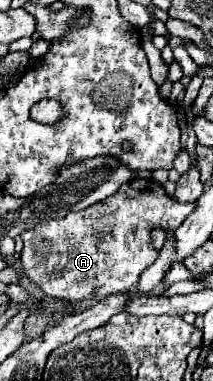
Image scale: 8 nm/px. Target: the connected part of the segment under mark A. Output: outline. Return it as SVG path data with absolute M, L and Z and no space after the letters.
M129 180L101 204L81 212L69 212L65 218L49 220L33 232L25 232L23 252L19 256L21 272L47 296L61 300L103 300L133 288L141 270L151 266L157 252L151 246L149 230L157 226L177 228L193 204L181 204L165 194L155 180Z

